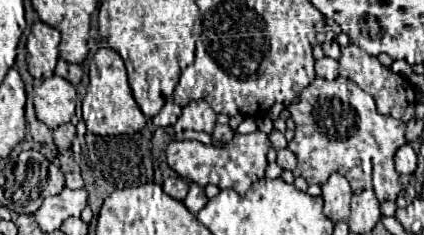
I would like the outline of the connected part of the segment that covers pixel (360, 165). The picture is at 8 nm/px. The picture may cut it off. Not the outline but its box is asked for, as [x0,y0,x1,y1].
[287,76,405,202]

